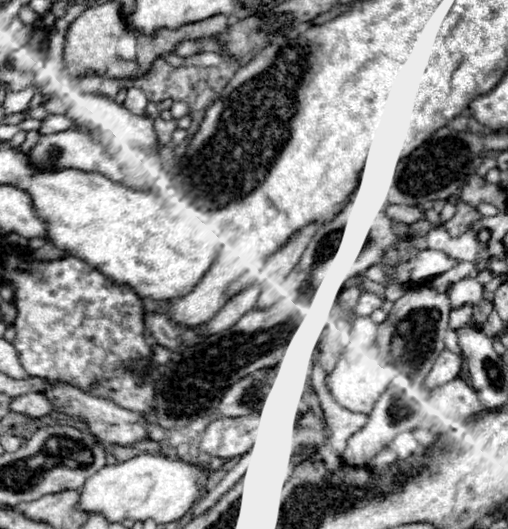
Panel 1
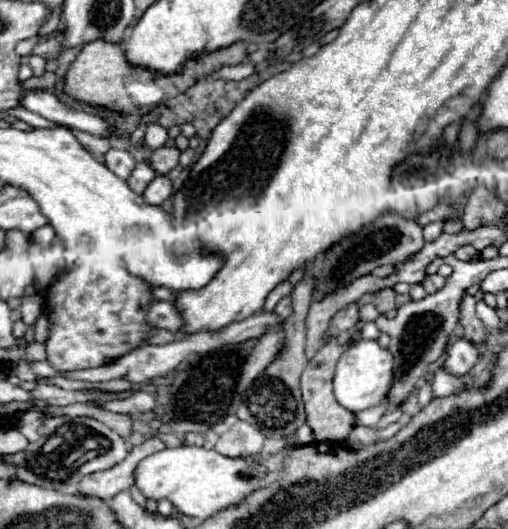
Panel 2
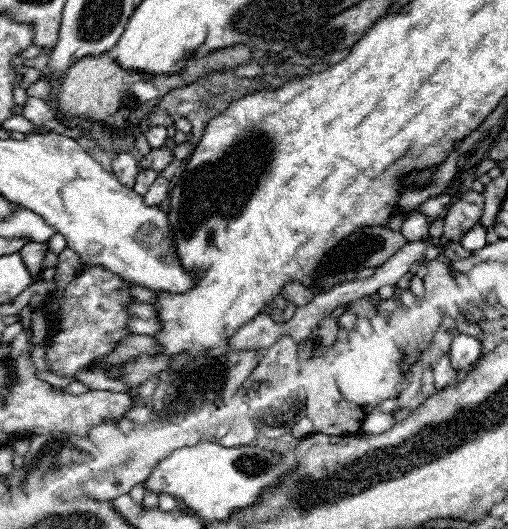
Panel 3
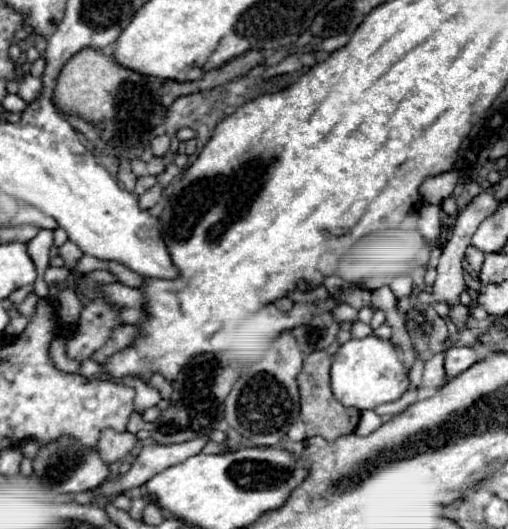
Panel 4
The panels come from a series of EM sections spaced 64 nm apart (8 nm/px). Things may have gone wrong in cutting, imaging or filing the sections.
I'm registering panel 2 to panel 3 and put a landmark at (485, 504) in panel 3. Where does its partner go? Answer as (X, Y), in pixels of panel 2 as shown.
(477, 504)

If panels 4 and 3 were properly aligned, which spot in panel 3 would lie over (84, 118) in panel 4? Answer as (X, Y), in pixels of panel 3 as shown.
(84, 129)

